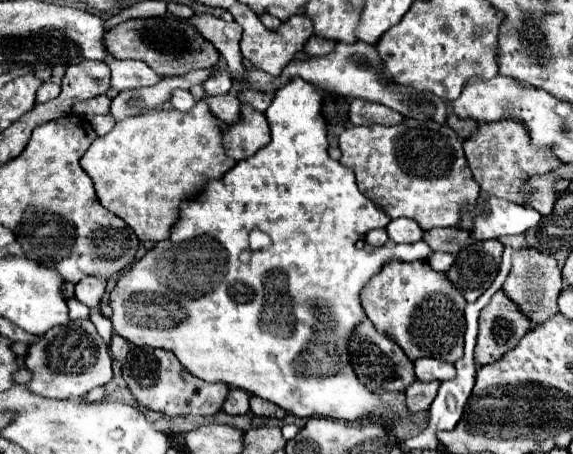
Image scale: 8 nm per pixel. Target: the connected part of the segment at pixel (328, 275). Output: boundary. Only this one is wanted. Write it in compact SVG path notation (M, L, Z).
M290 79L284 87L280 87L280 91L276 91L274 101L266 111L272 141L266 147L262 147L256 155L252 155L250 159L236 163L222 179L212 179L212 183L208 181L206 187L196 197L184 199L180 203L180 217L172 227L170 239L158 241L142 259L138 259L134 263L134 267L130 267L118 279L116 287L112 289L112 293L110 293L110 307L112 307L110 321L112 321L112 331L116 335L124 337L128 343L132 343L136 347L166 349L166 351L174 353L176 359L192 375L196 375L208 383L226 383L230 387L244 389L256 397L262 397L262 399L268 399L268 401L280 405L282 409L286 409L288 413L294 413L296 417L318 415L318 417L332 417L332 419L340 419L340 421L356 421L362 415L374 413L374 409L378 409L382 405L380 399L356 379L356 375L348 363L348 351L346 351L348 337L356 329L356 323L360 323L360 319L366 317L366 313L360 305L360 289L364 287L364 283L372 275L376 275L380 271L382 263L386 263L388 259L392 259L392 257L396 257L400 261L428 259L432 255L432 249L422 239L411 244L396 244L396 247L392 247L392 249L390 247L378 249L376 253L356 249L358 239L362 239L374 227L386 227L386 223L390 219L388 219L388 215L384 215L384 211L368 195L364 195L358 189L354 173L348 167L344 167L340 161L330 159L328 139L326 139L326 121L322 117L322 95L324 95L324 89L314 87L312 83L304 83L304 79Z

